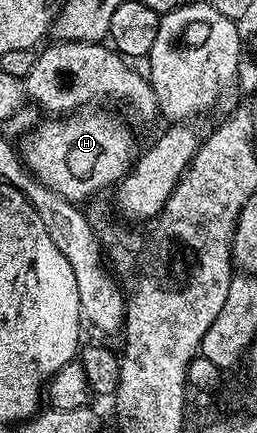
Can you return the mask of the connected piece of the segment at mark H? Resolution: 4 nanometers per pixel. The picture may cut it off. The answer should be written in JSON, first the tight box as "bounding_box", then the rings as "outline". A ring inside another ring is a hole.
{"bounding_box":[19,110,135,202],"outline":[[[78,110],[60,118],[45,118],[45,121],[26,138],[25,145],[22,143],[19,148],[26,166],[39,182],[55,190],[55,194],[74,202],[82,202],[81,200],[87,199],[88,196],[103,191],[108,184],[116,185],[135,163],[133,136],[129,133],[128,126],[121,120],[113,120],[109,112],[97,111],[101,110]]]}

